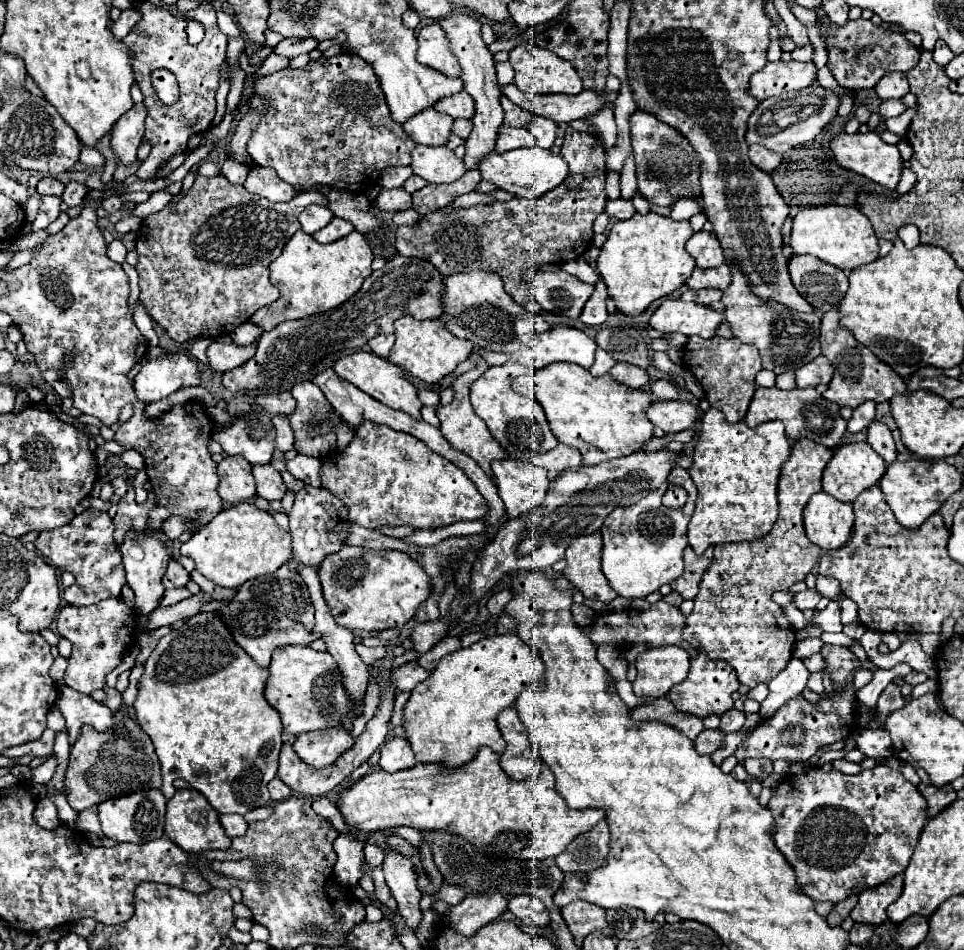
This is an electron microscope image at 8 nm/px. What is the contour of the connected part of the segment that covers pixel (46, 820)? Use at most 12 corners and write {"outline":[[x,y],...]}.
{"outline":[[48,798],[36,804],[34,820],[46,830],[54,830],[58,810]]}

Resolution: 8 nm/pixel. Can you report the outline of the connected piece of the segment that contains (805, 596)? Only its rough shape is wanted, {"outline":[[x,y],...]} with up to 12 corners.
{"outline":[[804,590],[794,594],[792,604],[798,610],[814,610],[820,594]]}

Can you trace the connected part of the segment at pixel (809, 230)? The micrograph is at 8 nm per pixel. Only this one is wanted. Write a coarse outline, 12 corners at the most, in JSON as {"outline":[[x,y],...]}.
{"outline":[[854,206],[802,208],[794,254],[844,272],[878,258],[870,220]]}

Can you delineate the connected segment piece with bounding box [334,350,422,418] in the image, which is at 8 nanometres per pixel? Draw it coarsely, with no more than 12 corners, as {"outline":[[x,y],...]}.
{"outline":[[368,350],[344,354],[334,372],[378,402],[420,416],[404,372]]}

